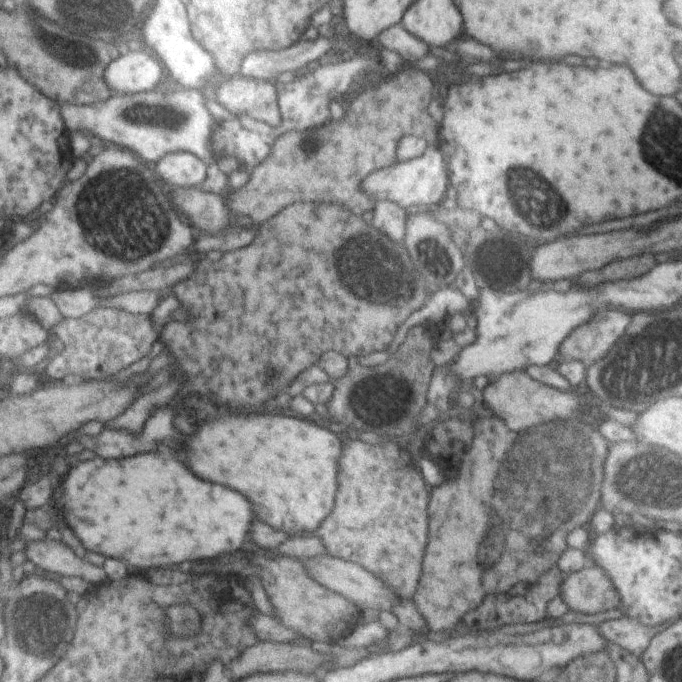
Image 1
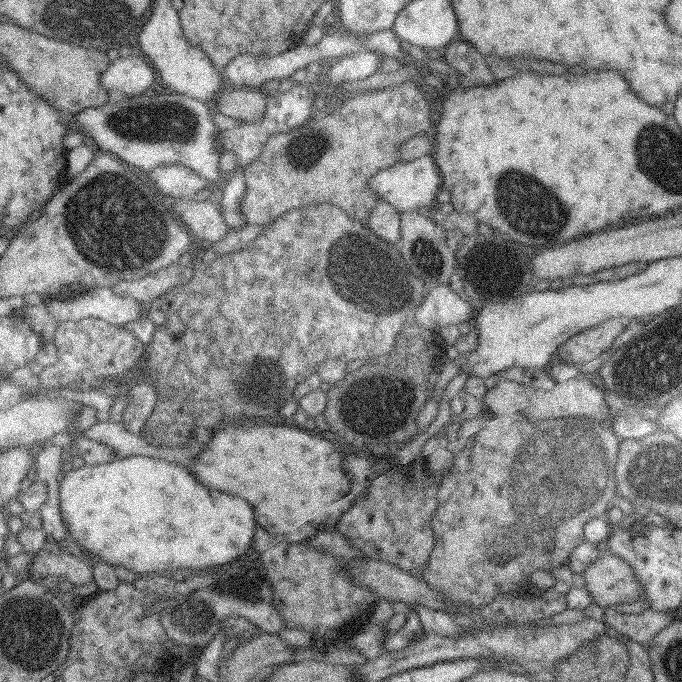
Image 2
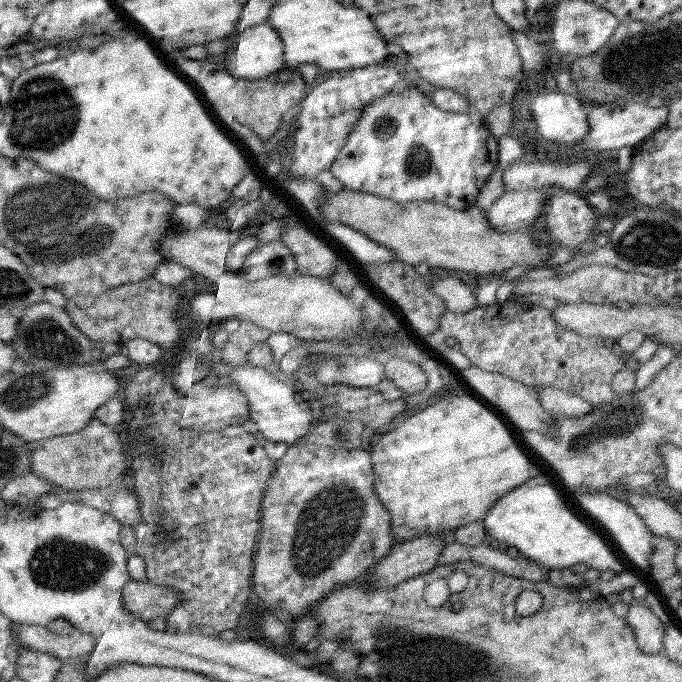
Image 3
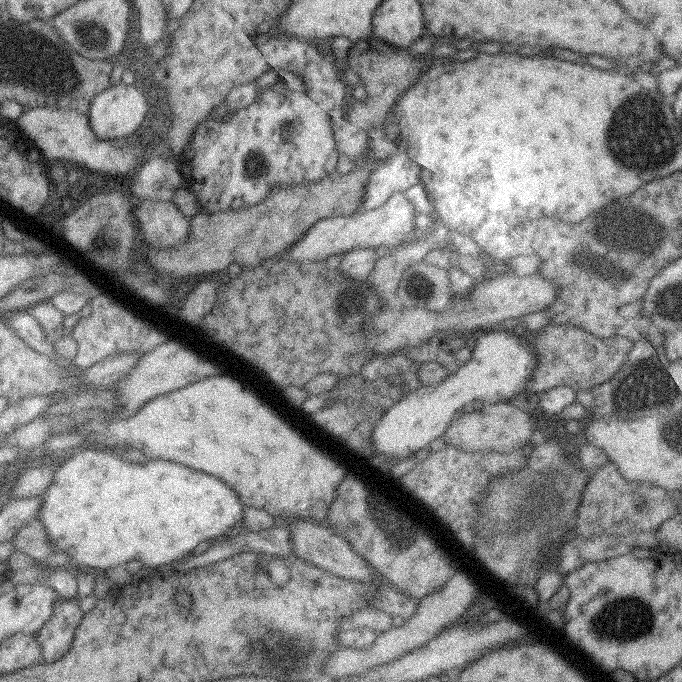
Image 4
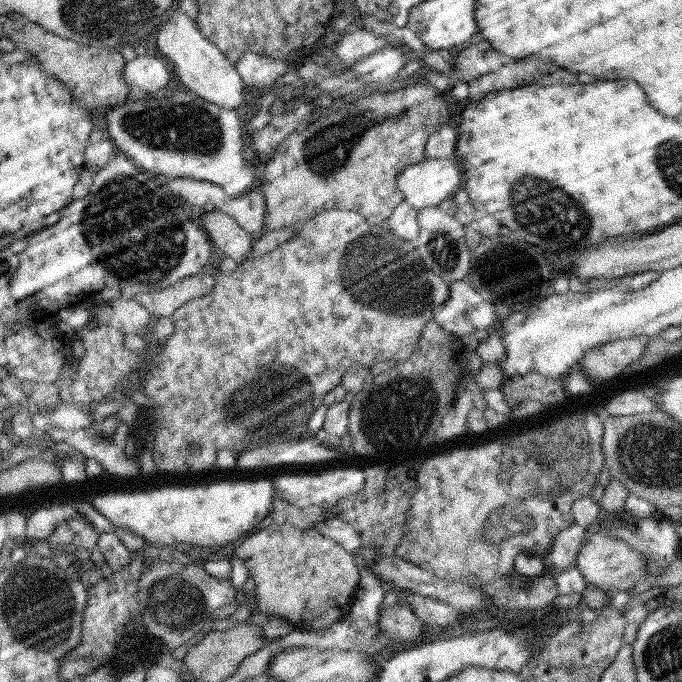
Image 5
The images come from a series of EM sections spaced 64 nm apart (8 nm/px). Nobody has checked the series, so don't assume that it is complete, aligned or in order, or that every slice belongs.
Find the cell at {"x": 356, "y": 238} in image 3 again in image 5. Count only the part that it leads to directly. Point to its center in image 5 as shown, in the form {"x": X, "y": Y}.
{"x": 426, "y": 186}

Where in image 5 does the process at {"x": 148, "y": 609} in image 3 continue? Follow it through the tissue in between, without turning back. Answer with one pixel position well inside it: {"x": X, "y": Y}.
{"x": 609, "y": 564}

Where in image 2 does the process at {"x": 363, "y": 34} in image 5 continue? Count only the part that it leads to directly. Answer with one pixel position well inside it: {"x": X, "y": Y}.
{"x": 248, "y": 72}

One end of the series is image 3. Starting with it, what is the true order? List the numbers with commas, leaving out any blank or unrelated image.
3, 4, 1, 2, 5

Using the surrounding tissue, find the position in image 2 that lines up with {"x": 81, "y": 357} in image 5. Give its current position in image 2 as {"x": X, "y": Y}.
{"x": 66, "y": 344}

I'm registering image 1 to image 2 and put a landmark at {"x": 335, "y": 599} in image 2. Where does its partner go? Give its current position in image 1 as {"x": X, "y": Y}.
{"x": 324, "y": 606}

